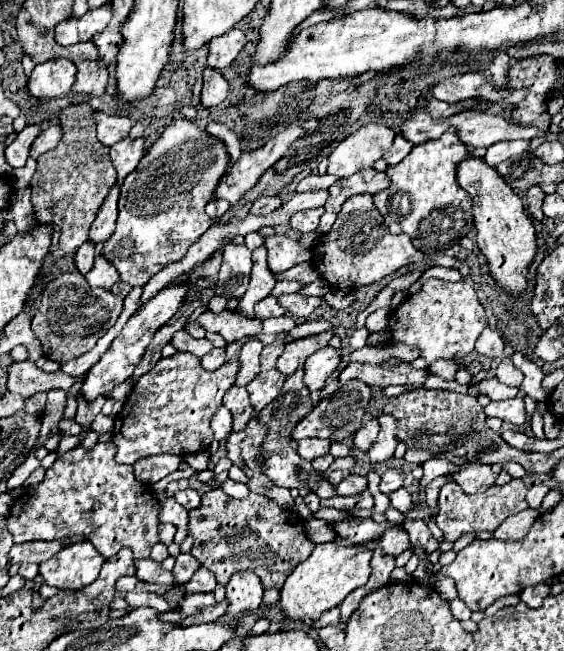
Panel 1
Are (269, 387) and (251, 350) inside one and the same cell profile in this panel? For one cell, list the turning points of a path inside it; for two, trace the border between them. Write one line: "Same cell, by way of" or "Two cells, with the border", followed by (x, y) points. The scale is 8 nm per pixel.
Two cells, with the border (246, 387), (258, 375), (258, 372), (260, 371), (260, 354), (264, 349), (264, 345)

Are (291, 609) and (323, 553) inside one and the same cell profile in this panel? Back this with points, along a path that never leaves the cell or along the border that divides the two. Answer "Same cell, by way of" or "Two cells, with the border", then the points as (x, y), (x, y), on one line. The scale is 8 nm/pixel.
Same cell, by way of (305, 581)

